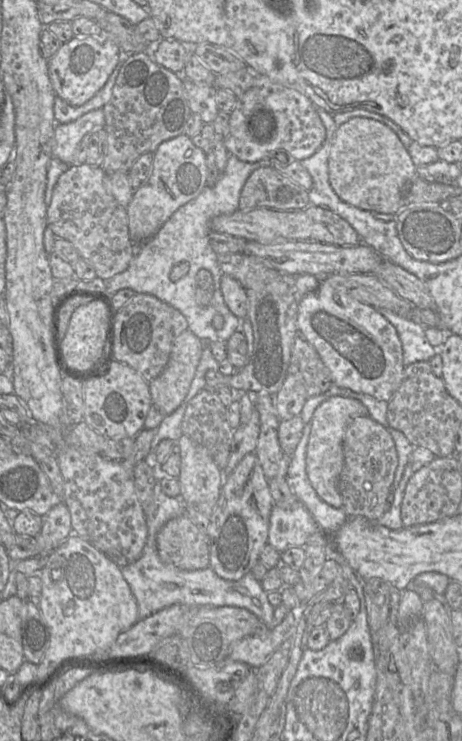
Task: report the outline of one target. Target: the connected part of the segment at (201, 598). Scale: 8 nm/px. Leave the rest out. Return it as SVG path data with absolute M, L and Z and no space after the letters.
M159 480L154 486L154 500L156 513L153 517L146 517L148 536L142 555L136 562L121 568L122 575L137 601L139 620L175 604L188 608L229 606L247 609L271 630L274 607L269 603L267 593L261 583L257 584L252 572L247 573L240 580L230 581L219 577L210 566L205 569L187 571L160 560L156 544L157 533L165 523L183 513L184 504L180 498L167 496Z

